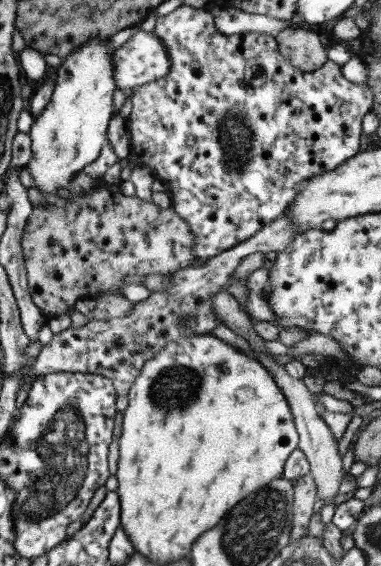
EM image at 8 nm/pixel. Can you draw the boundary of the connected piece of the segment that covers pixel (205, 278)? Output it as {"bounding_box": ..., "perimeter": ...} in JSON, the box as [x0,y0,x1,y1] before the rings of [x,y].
{"bounding_box":[30,216,300,395],"perimeter":[[[279,216],[271,220],[271,223],[258,229],[249,237],[249,240],[209,258],[203,265],[191,265],[169,273],[167,276],[171,277],[173,281],[167,290],[151,292],[145,300],[134,303],[132,310],[128,311],[124,317],[115,317],[109,320],[94,320],[92,318],[79,328],[69,327],[53,334],[51,340],[35,356],[35,362],[30,367],[31,382],[38,375],[48,375],[57,371],[79,371],[106,377],[110,379],[116,395],[127,395],[143,362],[150,360],[167,342],[177,342],[181,338],[185,339],[187,336],[195,334],[211,334],[219,322],[212,308],[212,297],[226,285],[228,277],[243,257],[254,252],[257,253],[257,251],[263,254],[271,251],[279,252],[289,246],[295,236],[299,234],[300,231],[294,228],[292,221],[287,216]]]}

